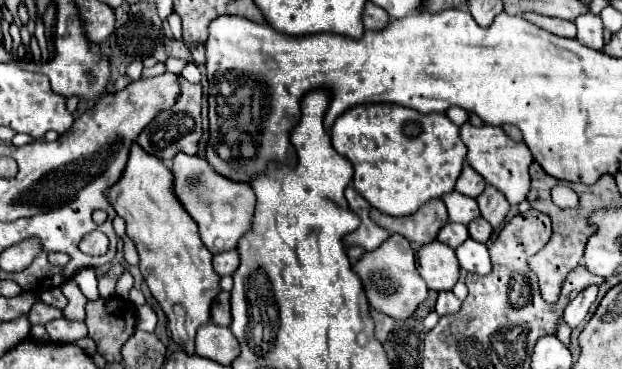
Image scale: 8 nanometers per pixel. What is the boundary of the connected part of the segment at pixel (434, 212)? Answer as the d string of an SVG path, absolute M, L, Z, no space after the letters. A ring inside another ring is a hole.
M430 199L414 215L392 219L376 209L370 211L370 219L390 233L400 233L416 243L430 243L436 239L438 231L448 223L446 205L442 199Z

